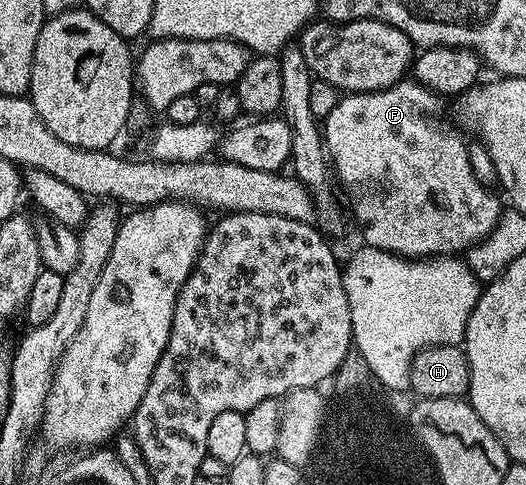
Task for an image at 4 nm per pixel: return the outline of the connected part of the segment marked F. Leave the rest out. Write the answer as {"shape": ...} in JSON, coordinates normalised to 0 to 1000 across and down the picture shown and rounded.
{"shape":[[[770,159],[726,188],[652,194],[644,202],[639,225],[631,225],[631,233],[624,233],[624,241],[616,249],[620,318],[631,338],[631,353],[641,375],[646,386],[646,375],[650,375],[650,386],[658,392],[660,406],[665,408],[665,427],[673,433],[673,452],[688,466],[686,499],[694,507],[713,509],[724,518],[743,518],[747,526],[760,526],[768,534],[814,534],[835,526],[869,528],[873,522],[892,518],[895,509],[907,509],[918,493],[928,489],[928,480],[935,480],[935,472],[943,472],[947,452],[958,433],[956,412],[952,408],[947,412],[932,396],[937,392],[926,379],[911,373],[905,357],[897,357],[897,332],[894,330],[894,305],[888,289],[878,289],[880,272],[869,260],[857,258],[854,262],[852,256],[838,254],[825,239],[825,227],[831,225],[833,212],[837,212],[835,198],[827,196],[825,190],[816,188],[806,175],[798,175],[793,163]]]}

